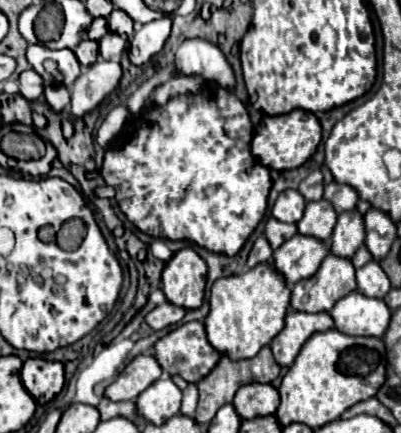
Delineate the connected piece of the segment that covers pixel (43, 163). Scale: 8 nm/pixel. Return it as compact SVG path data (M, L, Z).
M45 142L46 153L41 160L18 161L17 170L29 176L47 176L52 167L52 162L57 157L57 151L50 142Z

